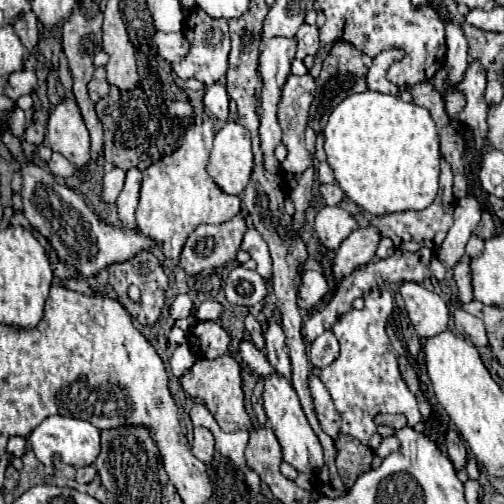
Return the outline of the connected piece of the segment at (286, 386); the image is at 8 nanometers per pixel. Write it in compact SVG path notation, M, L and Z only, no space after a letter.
M242 340L240 342L240 356L242 360L248 364L250 370L254 370L258 376L262 376L266 380L266 388L264 388L264 410L268 414L268 422L282 446L282 456L284 456L284 462L288 462L290 466L294 466L298 472L308 472L308 474L316 474L316 470L320 470L320 466L324 464L322 460L322 446L314 434L314 430L310 428L304 412L302 412L302 406L300 406L300 400L298 400L298 394L296 390L292 388L292 384L286 380L286 378L280 378L276 376L276 372L268 366L268 360L264 356L264 352L260 352L258 348L254 348L252 340Z

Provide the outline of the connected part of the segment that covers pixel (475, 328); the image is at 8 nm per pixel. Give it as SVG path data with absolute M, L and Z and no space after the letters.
M458 308L454 312L454 326L460 334L470 338L474 346L488 346L488 336L486 336L486 330L484 330L484 322L480 318Z

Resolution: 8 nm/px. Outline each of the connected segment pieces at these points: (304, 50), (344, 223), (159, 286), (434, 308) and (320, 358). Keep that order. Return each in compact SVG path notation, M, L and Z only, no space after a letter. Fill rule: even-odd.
M302 24L296 34L296 42L298 42L298 52L296 52L298 60L302 60L304 56L314 56L320 48L318 28L310 26L310 24Z
M324 206L316 212L316 226L314 228L316 228L320 242L328 250L338 250L340 244L348 238L348 234L352 234L358 228L358 224L340 206Z
M142 250L142 252L138 252L134 258L130 258L126 262L112 264L108 268L108 274L110 274L108 280L110 280L112 288L114 288L114 292L118 294L120 304L130 312L130 316L136 318L142 326L152 326L160 316L160 310L164 306L164 298L166 298L166 288L168 288L168 278L166 278L156 254L152 254L150 250ZM130 284L136 284L140 288L140 302L132 302L128 298L128 286Z
M402 282L400 294L420 338L428 338L428 334L440 334L440 330L448 328L450 312L436 292L426 290L418 282Z
M324 332L322 336L318 336L312 346L310 346L310 362L316 368L326 368L330 366L336 358L338 358L338 340L332 332Z

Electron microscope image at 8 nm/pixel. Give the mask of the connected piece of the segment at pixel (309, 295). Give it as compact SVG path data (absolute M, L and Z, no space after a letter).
M306 270L302 272L302 288L298 296L298 306L312 312L312 308L326 296L328 292L328 282L324 280L324 274Z

